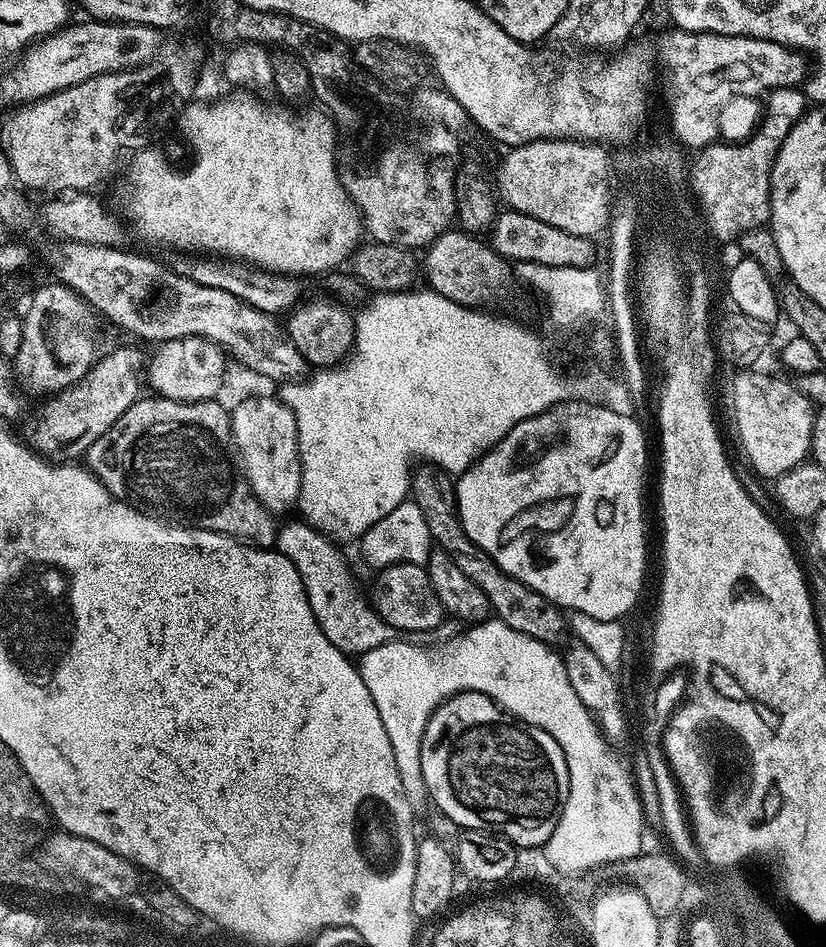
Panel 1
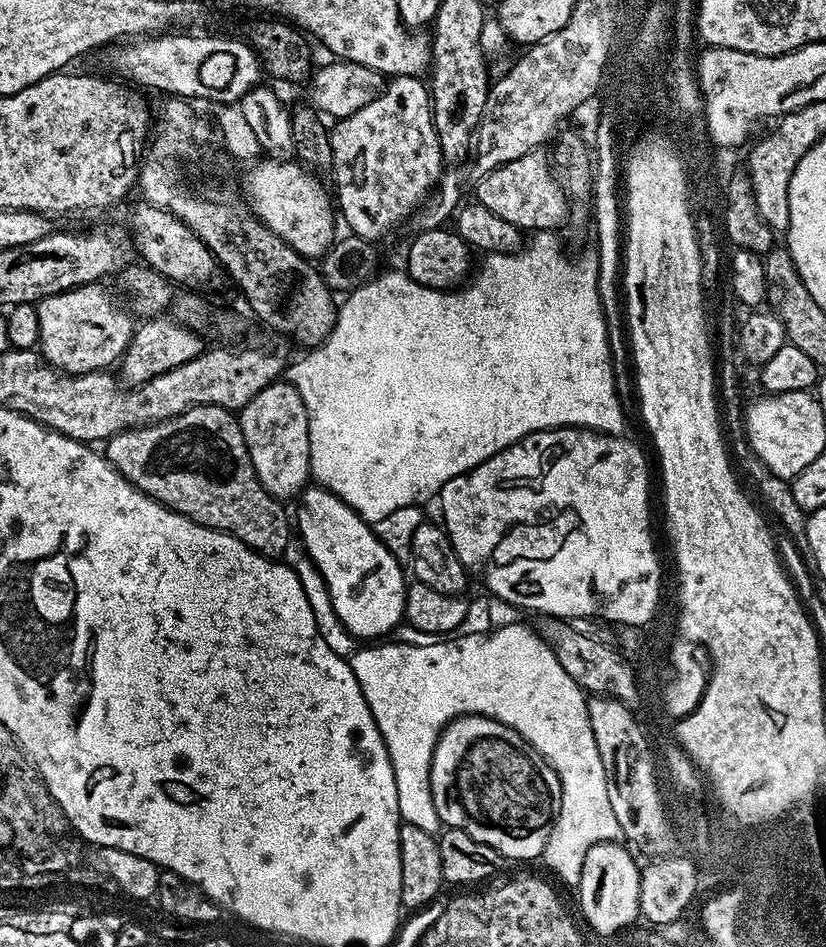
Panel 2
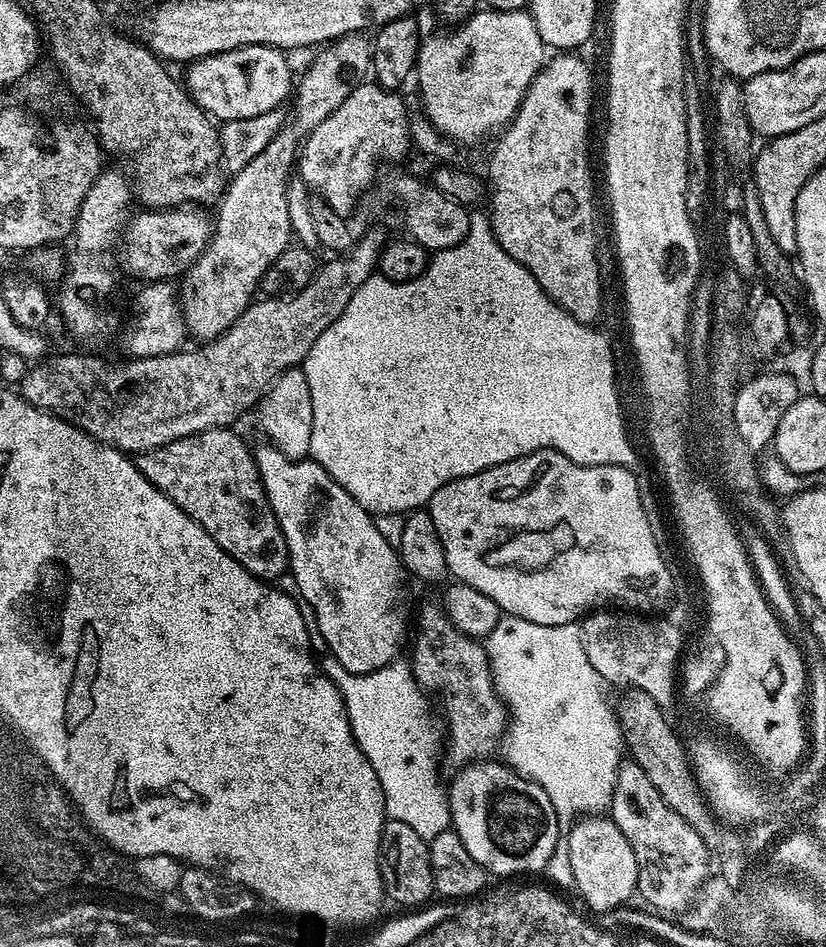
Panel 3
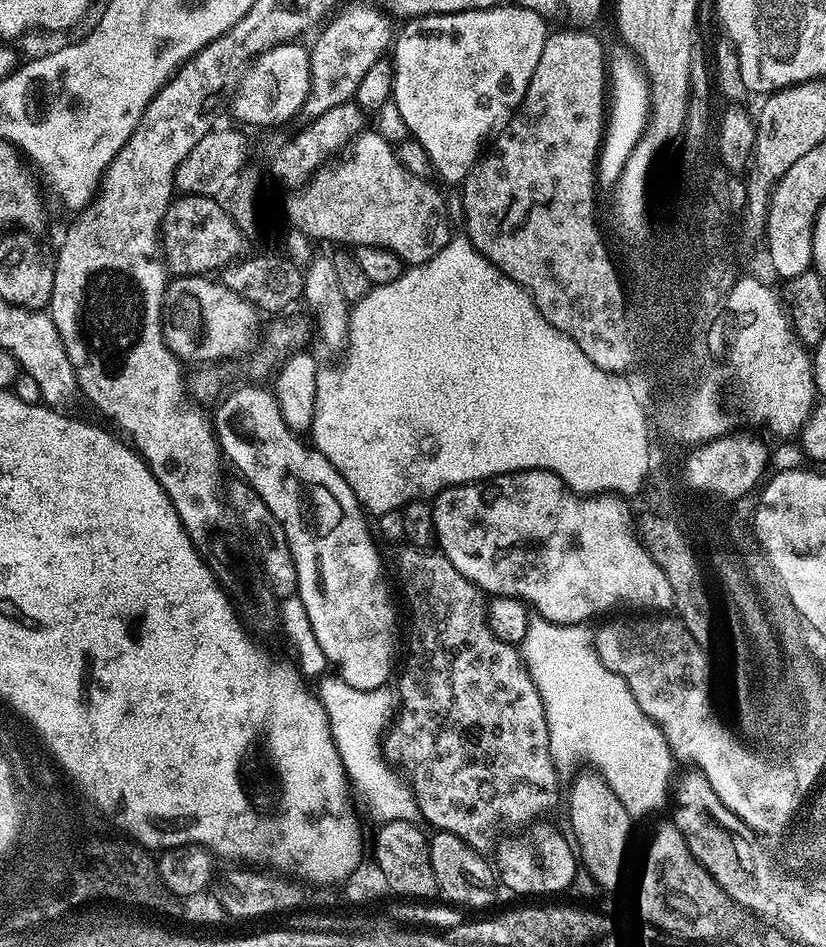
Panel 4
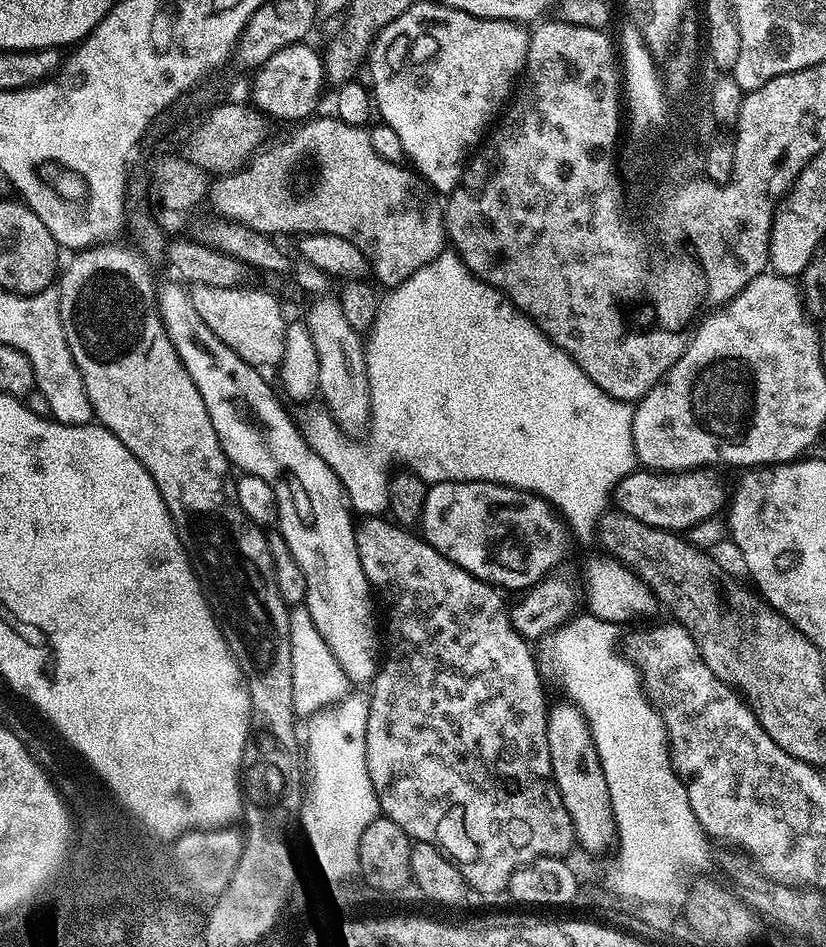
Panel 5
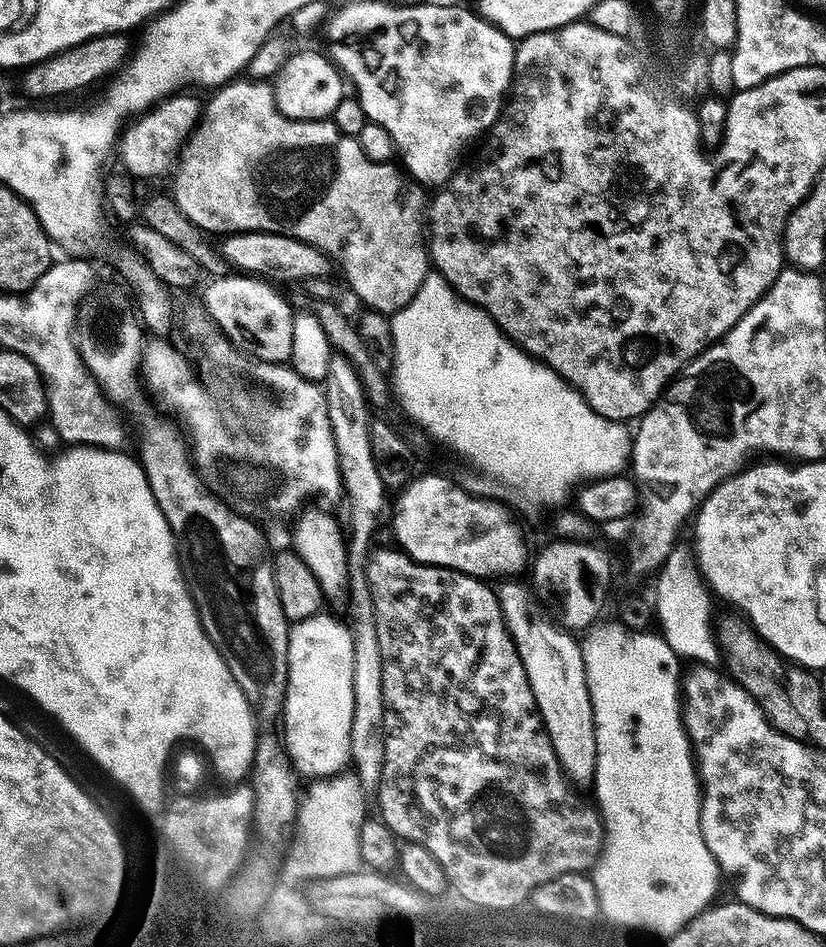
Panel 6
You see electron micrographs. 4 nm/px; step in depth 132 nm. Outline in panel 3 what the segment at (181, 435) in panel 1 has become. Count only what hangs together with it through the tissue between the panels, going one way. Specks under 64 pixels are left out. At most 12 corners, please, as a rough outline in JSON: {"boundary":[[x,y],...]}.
{"boundary":[[211,428],[134,463],[250,574],[288,547],[251,447]]}

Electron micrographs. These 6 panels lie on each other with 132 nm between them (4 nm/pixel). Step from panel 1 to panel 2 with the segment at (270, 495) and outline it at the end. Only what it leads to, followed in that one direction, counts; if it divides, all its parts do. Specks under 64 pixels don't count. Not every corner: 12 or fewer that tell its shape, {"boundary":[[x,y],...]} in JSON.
{"boundary":[[287,379],[263,388],[238,419],[271,496],[310,480],[308,415]]}

